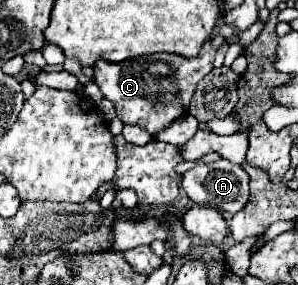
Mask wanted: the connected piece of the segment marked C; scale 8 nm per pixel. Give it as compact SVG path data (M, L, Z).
M211 37L201 47L195 59L183 59L183 55L159 53L159 55L141 55L139 59L127 59L123 63L107 63L99 59L95 63L95 83L99 85L105 99L115 105L117 117L123 123L137 125L145 129L151 137L167 129L175 119L185 115L197 83L213 69L215 47Z

